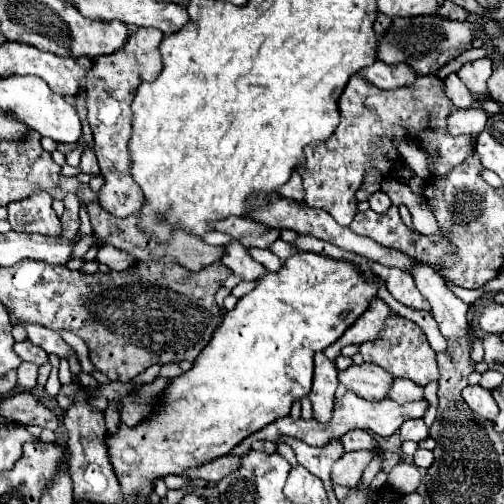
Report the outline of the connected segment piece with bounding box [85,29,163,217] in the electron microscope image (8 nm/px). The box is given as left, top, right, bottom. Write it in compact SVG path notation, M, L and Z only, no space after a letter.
M137 29L129 35L127 45L111 55L101 55L95 59L93 69L87 75L85 91L87 91L87 119L95 139L95 155L101 167L101 175L105 179L103 187L97 193L99 205L115 215L129 217L139 211L143 205L143 193L129 173L129 151L127 143L131 139L131 101L135 97L137 85L143 81L153 81L161 71L161 55L159 43L163 33L159 29Z

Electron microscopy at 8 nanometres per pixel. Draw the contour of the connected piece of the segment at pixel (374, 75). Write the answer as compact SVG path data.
M375 61L369 67L363 67L359 71L359 75L363 79L367 79L369 83L373 83L379 89L395 89L395 87L403 87L403 85L411 85L415 81L415 71L411 71L411 67L399 63L399 65L387 65L383 61Z

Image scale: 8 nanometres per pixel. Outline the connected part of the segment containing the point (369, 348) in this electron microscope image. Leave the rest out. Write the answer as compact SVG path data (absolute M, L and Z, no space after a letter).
M391 315L391 319L385 321L385 327L383 327L379 339L363 343L359 347L359 351L367 363L375 363L375 365L383 367L385 371L393 373L395 377L405 377L405 379L421 385L421 387L425 387L431 381L439 381L437 361L435 361L433 349L427 343L423 329L405 317Z

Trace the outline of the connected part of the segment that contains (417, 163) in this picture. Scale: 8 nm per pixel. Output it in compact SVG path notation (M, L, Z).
M395 141L395 147L397 151L403 155L405 163L421 177L421 179L427 179L429 177L429 171L427 171L427 159L425 159L425 153L415 145L415 143L405 143L405 141Z

